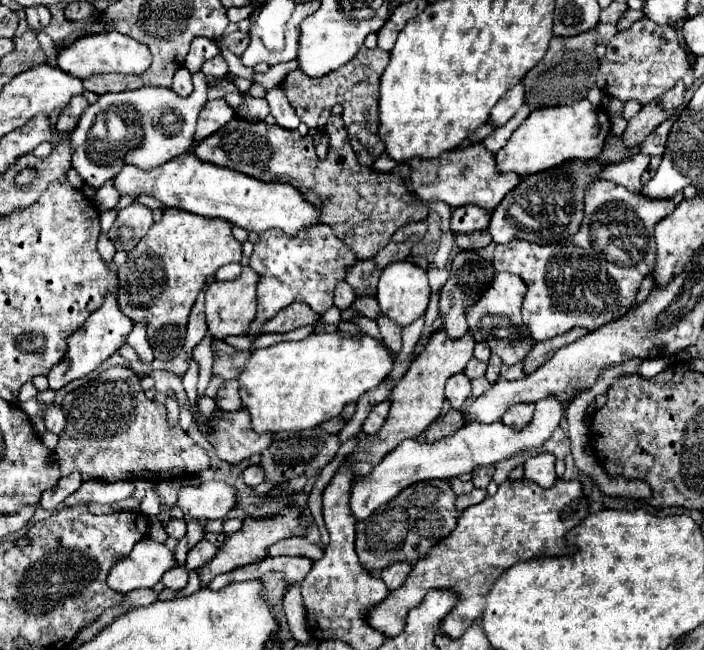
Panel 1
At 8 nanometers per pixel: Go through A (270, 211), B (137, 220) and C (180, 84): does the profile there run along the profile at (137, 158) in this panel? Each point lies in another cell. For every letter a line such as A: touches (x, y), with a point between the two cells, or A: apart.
A: touches (154, 167)
B: apart
C: touches (183, 94)

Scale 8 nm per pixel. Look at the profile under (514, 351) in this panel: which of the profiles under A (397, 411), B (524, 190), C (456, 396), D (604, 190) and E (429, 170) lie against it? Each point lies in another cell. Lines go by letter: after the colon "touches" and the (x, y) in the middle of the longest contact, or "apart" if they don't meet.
A: touches (473, 336)
B: apart
C: apart
D: touches (522, 302)
E: apart

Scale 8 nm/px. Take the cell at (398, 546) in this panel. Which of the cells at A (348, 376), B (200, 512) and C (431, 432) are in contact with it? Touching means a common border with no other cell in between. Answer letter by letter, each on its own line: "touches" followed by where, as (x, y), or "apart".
A: apart
B: apart
C: apart

